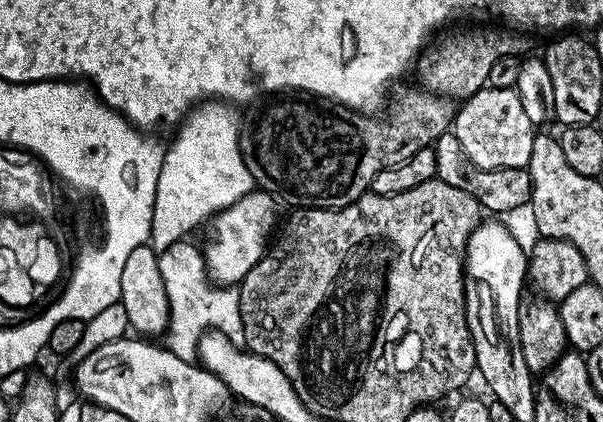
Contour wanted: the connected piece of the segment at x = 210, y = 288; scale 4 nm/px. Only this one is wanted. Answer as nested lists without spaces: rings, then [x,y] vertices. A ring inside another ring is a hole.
[[[187,239],[179,240],[171,244],[168,249],[159,253],[162,280],[165,282],[166,298],[169,299],[169,320],[166,329],[166,347],[184,360],[195,361],[197,348],[208,329],[216,329],[229,336],[236,345],[244,344],[244,327],[242,326],[242,314],[239,312],[239,294],[232,286],[221,286],[213,282],[208,274],[208,268],[204,265],[204,254],[199,247],[188,244]]]

